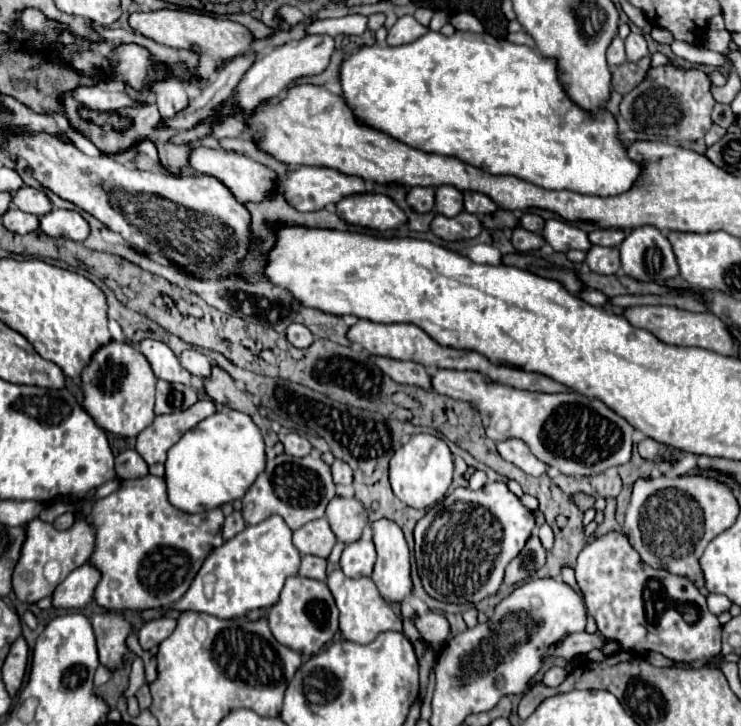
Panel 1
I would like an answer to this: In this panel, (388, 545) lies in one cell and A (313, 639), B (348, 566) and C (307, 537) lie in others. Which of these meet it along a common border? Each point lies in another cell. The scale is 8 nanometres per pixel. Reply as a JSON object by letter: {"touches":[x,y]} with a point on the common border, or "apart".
{"A":"apart","B":{"touches":[376,554]},"C":"apart"}

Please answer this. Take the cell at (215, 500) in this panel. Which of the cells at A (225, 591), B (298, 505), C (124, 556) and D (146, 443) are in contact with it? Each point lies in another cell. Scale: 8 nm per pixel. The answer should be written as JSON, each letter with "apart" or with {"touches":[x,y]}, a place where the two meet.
{"A":"apart","B":{"touches":[254,479]},"C":{"touches":[181,509]},"D":{"touches":[187,431]}}

